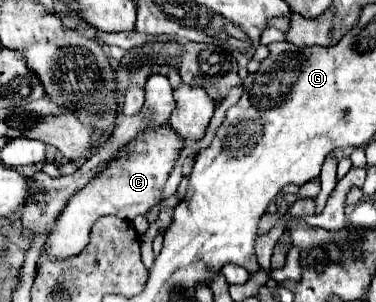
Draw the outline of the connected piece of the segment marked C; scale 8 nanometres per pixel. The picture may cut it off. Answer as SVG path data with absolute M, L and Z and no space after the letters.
M162 124L160 128L148 126L142 132L142 136L138 136L134 142L130 142L122 150L120 158L114 160L108 166L108 170L98 174L86 188L82 188L80 192L76 192L70 198L66 208L60 212L56 224L52 226L42 250L52 256L60 256L60 258L74 256L88 244L90 228L100 216L114 214L122 220L132 222L136 216L146 214L160 200L162 186L164 186L168 172L172 170L182 146L184 146L182 138L176 136L176 132L172 132L172 128L168 124Z

